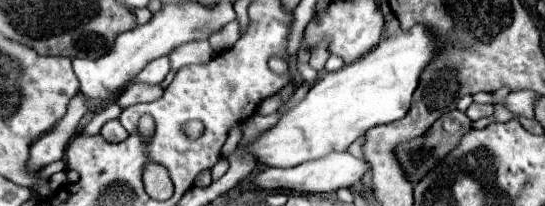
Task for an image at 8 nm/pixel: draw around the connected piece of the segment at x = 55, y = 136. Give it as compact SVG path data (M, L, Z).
M75 96L69 102L67 114L61 118L61 122L51 132L47 132L45 136L41 136L37 142L31 144L27 170L35 172L35 170L39 170L39 168L43 168L55 160L61 160L69 138L75 134L75 128L85 114L87 114L85 100L81 96Z

